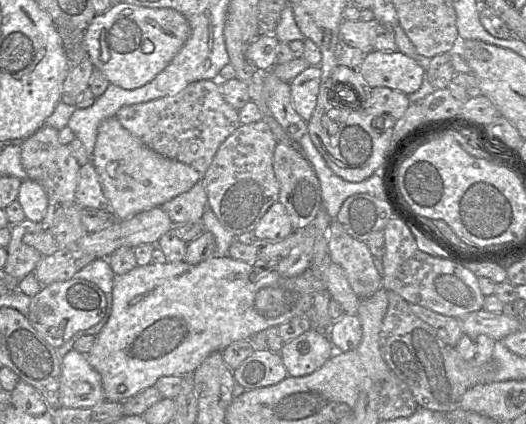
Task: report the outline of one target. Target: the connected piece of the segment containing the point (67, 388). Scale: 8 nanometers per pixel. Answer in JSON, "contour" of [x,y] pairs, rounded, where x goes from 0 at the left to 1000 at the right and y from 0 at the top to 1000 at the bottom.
{"contour":[[[137,823],[118,844],[110,943],[112,958],[129,962],[169,962],[200,946],[192,884],[167,856],[162,835]]]}

